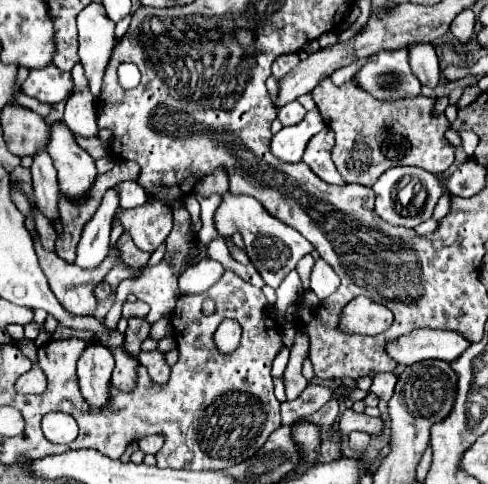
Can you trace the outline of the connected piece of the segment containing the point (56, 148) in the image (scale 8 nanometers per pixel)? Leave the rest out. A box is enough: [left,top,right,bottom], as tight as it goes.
[48,121,98,199]

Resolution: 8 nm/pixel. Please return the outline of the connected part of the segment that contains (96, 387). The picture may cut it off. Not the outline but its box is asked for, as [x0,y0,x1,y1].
[78,343,114,407]

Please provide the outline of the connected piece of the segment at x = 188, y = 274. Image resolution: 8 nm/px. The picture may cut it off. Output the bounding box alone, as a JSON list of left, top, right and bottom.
[178,259,224,295]

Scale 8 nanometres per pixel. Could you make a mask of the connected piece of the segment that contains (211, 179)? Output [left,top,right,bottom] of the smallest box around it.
[196,169,228,195]

